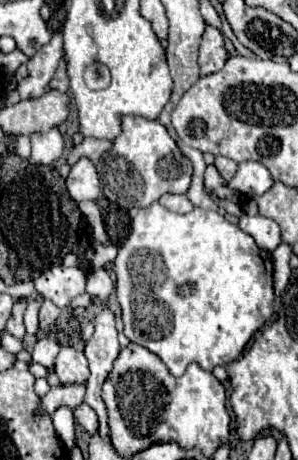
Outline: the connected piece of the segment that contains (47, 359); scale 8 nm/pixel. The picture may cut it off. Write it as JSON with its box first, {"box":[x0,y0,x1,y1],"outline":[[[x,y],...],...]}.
{"box":[31,334,61,368],"outline":[[[39,334],[39,340],[31,352],[33,362],[43,364],[45,368],[53,368],[55,364],[55,356],[61,350],[61,342],[55,334]]]}

